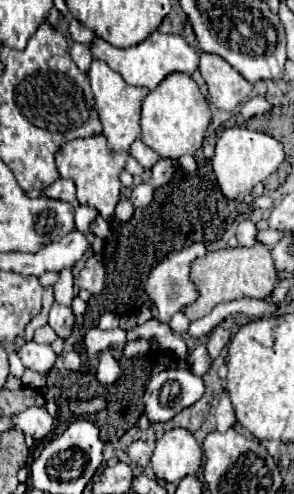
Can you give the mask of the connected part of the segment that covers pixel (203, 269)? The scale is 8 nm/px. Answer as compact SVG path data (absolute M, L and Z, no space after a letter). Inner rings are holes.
M256 243L254 247L218 249L218 251L206 253L204 257L200 257L192 263L190 275L200 291L200 299L192 307L184 309L184 313L190 321L206 317L222 301L234 301L240 297L266 299L278 285L278 271L274 267L270 247L264 243Z

